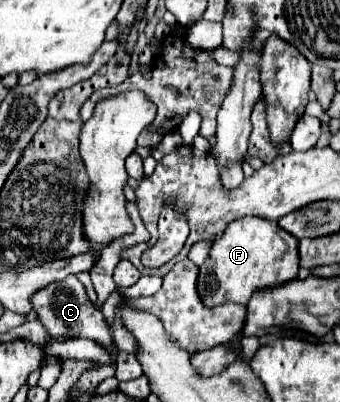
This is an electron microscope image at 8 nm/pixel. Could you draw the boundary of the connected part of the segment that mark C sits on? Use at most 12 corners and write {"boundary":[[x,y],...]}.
{"boundary":[[67,276],[31,298],[47,334],[117,354],[103,312]]}

